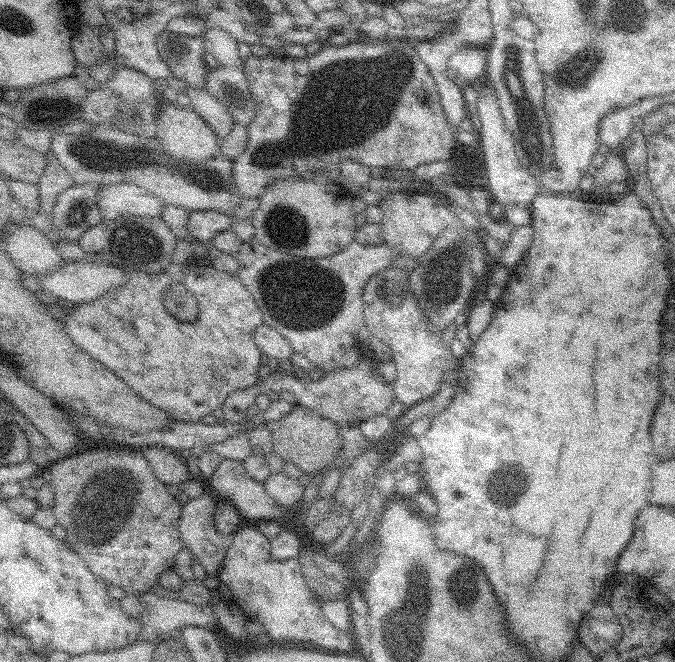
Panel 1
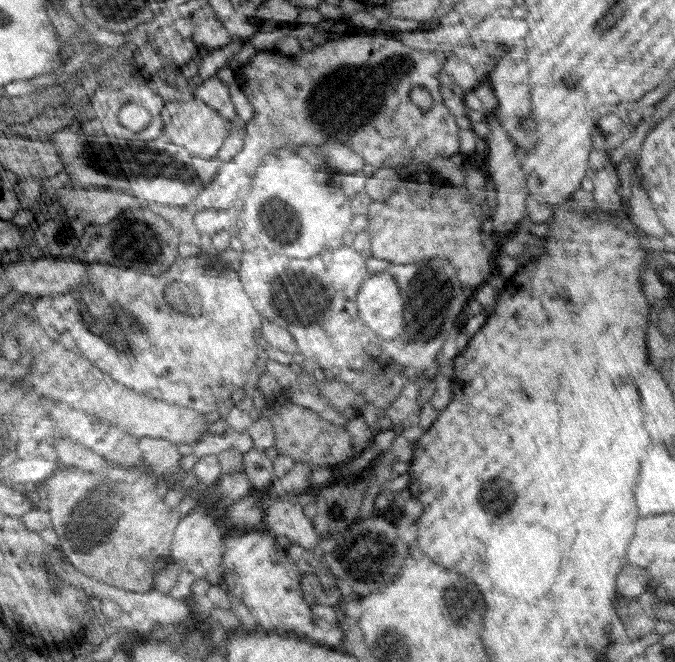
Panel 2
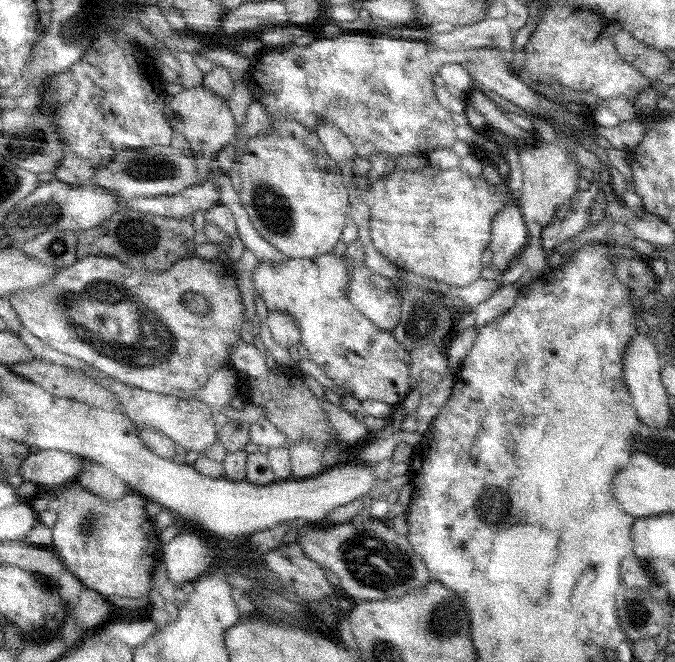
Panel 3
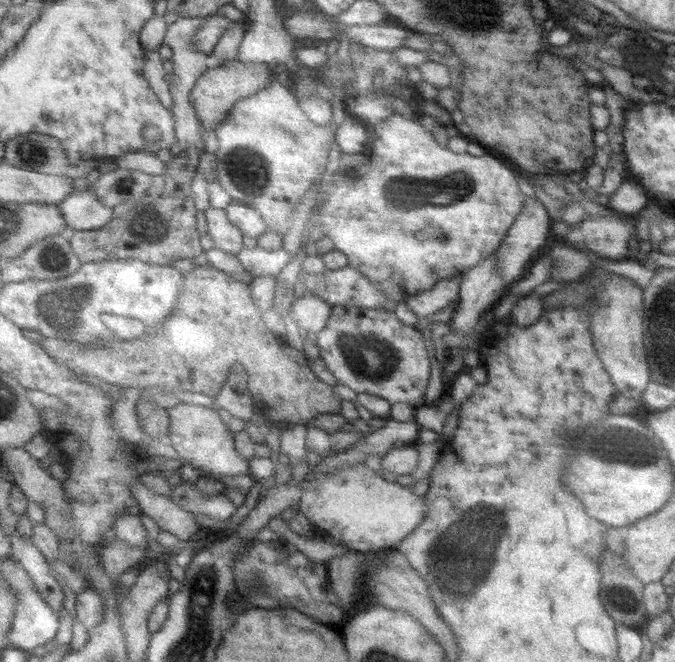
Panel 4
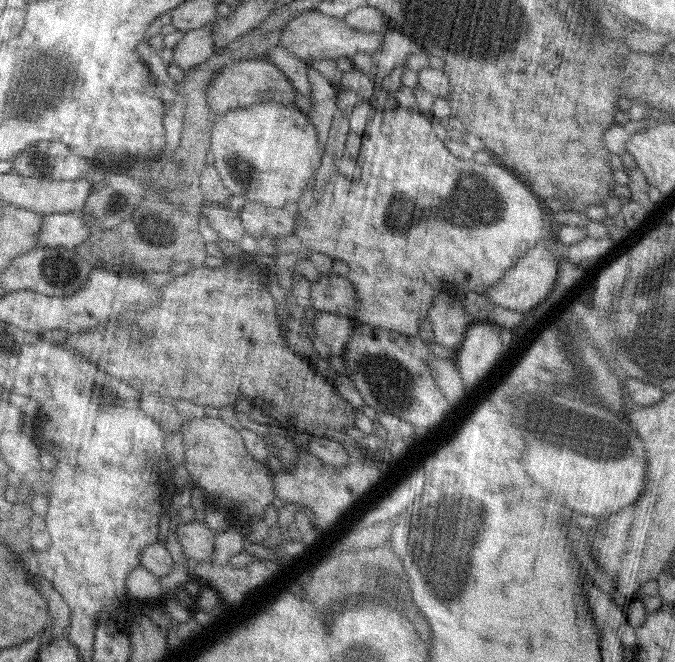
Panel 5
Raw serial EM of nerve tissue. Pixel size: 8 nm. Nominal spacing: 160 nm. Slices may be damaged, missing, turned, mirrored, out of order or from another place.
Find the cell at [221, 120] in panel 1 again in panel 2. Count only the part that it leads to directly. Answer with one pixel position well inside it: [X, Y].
[214, 92]

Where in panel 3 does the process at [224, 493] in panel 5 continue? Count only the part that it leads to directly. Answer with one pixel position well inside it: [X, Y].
[190, 422]

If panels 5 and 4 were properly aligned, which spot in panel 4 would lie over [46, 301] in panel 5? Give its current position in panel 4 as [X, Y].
[41, 296]

